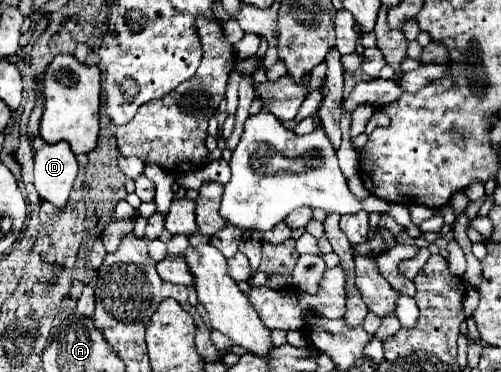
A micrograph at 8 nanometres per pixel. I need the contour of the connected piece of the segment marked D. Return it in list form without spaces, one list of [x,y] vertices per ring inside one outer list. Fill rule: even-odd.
[[[66,142],[42,144],[34,156],[34,186],[42,200],[64,208],[78,174],[76,156]]]

